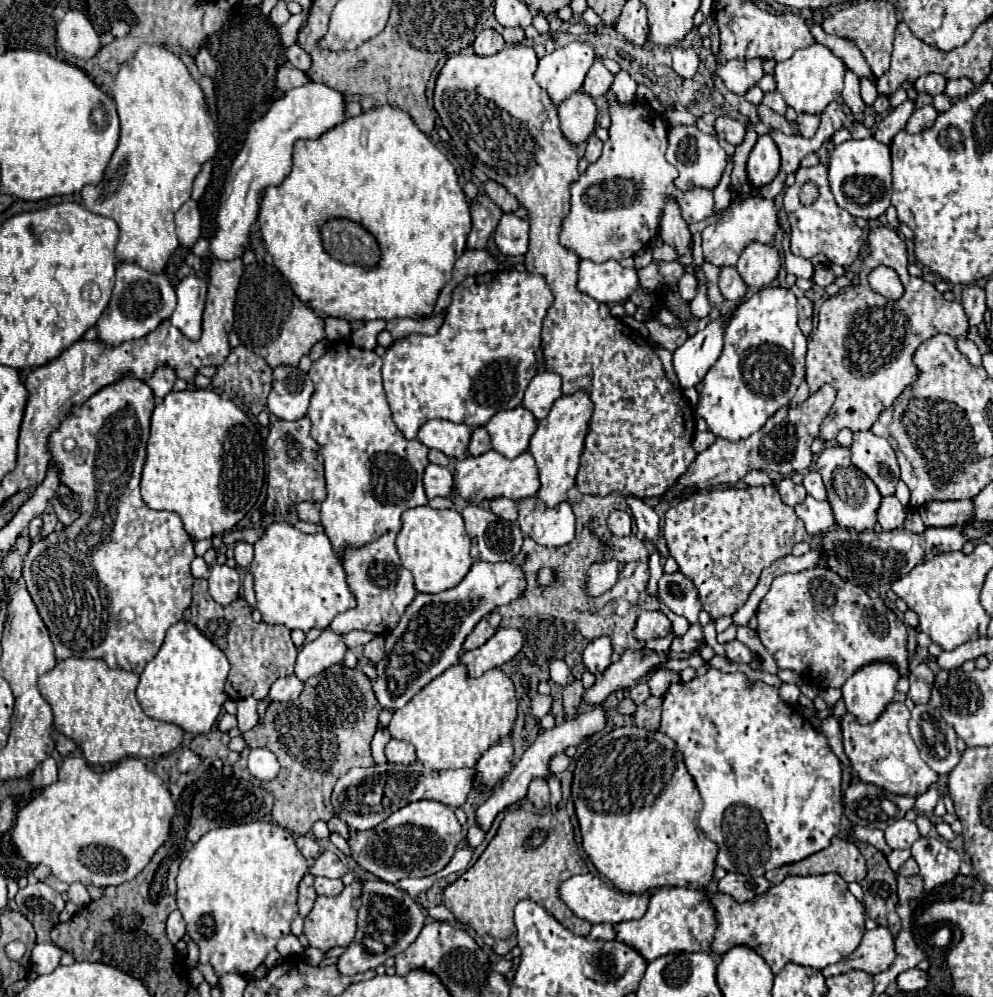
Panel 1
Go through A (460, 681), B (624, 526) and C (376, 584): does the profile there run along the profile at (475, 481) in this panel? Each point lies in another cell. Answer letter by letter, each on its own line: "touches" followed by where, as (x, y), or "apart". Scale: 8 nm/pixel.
A: apart
B: apart
C: apart

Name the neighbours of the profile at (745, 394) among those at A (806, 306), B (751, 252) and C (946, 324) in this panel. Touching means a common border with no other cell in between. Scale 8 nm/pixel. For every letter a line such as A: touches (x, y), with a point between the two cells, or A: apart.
A: touches (797, 320)
B: touches (763, 287)
C: touches (805, 359)

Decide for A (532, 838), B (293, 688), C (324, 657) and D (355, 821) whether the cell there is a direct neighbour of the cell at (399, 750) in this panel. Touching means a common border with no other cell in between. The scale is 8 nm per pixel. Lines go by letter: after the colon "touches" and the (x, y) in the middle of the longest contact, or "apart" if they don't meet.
A: apart
B: apart
C: apart
D: touches (402, 763)

